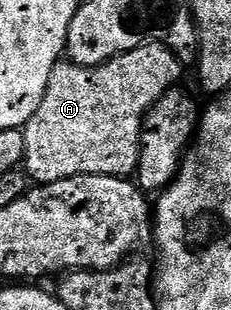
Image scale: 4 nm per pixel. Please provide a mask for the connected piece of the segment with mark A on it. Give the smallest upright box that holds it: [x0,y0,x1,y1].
[23,44,183,184]

